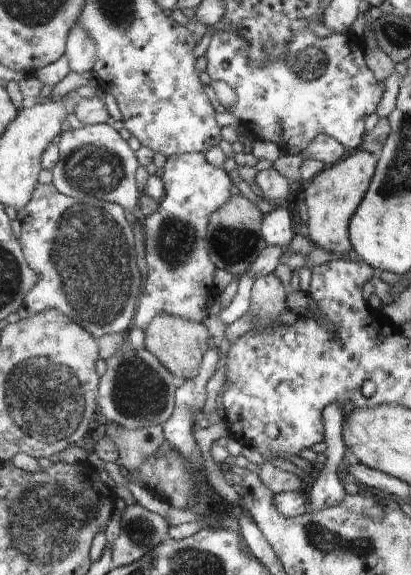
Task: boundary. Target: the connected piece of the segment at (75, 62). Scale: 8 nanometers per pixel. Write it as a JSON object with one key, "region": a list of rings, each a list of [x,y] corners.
{"region":[[[78,23],[67,36],[66,55],[71,70],[83,73],[92,70],[95,63],[95,42]]]}

